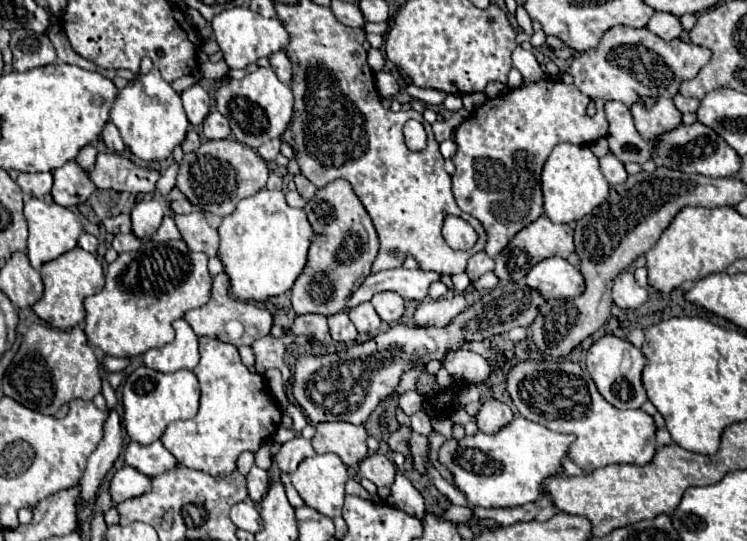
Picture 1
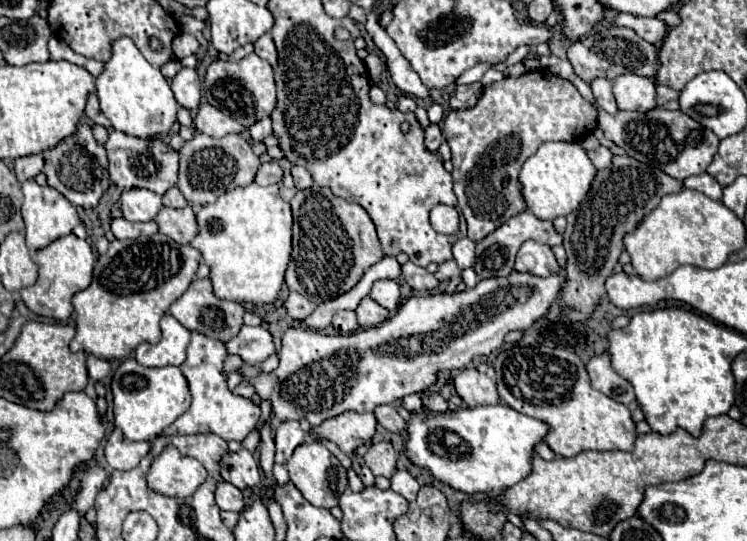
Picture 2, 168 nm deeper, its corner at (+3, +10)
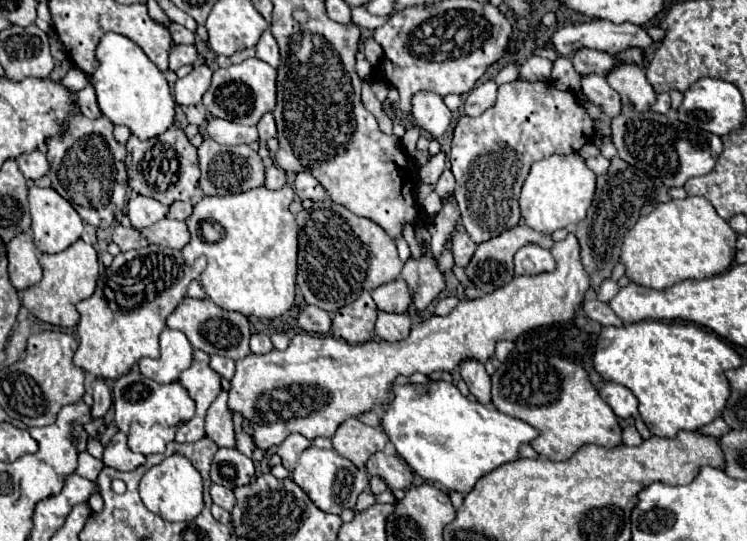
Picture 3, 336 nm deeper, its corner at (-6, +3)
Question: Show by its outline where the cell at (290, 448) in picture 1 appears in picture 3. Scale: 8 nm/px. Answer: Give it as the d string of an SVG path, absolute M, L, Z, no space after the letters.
M291 434L291 436L287 436L287 438L277 446L277 454L281 456L283 466L289 470L289 474L293 472L295 462L297 462L297 458L301 456L301 452L303 452L305 448L309 448L309 446L311 446L311 442L309 442L305 436L301 436L301 434Z

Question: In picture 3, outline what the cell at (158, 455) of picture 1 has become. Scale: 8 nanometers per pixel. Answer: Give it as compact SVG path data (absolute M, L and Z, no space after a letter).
M117 432L111 442L105 446L105 452L103 452L103 464L109 466L109 468L117 468L121 472L129 472L129 470L135 470L137 466L145 464L145 456L141 454L135 454L129 450L127 446L127 436L123 432Z

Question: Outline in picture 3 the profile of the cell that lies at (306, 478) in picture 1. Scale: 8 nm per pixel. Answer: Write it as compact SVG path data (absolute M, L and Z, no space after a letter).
M309 446L301 454L293 470L293 480L305 490L305 494L319 510L331 512L331 514L341 514L345 508L355 508L357 496L369 486L367 474L359 470L353 462L339 456L335 450L323 450L317 446Z

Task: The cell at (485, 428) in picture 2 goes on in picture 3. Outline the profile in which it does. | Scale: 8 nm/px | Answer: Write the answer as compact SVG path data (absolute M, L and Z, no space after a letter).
M449 382L393 384L391 392L393 398L381 418L383 432L415 474L441 484L445 490L471 492L481 476L505 462L517 460L519 444L539 436L539 432L523 420L507 416L493 406L471 402Z

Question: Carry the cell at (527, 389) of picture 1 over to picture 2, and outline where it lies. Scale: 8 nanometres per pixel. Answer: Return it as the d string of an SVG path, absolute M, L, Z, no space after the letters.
M514 345L498 353L494 361L496 387L502 403L550 425L546 443L560 457L576 457L582 451L632 451L636 441L636 423L632 411L612 401L590 385L586 365L566 349L520 347Z

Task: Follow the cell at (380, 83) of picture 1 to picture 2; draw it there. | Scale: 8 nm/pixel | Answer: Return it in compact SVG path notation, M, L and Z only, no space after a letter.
M370 51L370 55L364 59L364 63L366 63L366 67L368 67L370 79L372 79L374 83L378 83L378 81L380 81L380 75L382 75L382 71L384 71L384 63L382 63L382 59L380 59L376 53Z

